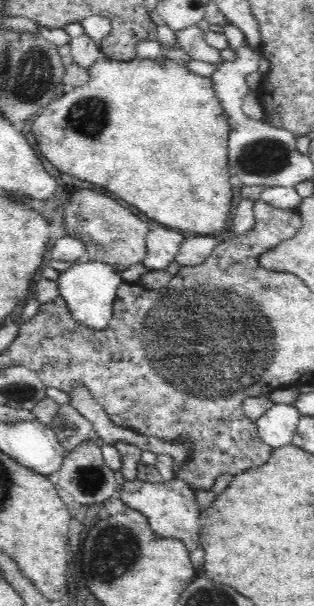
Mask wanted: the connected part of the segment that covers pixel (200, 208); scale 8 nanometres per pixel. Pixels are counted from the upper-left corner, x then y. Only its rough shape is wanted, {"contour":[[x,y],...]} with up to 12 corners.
{"contour":[[100,58],[40,152],[215,236],[237,189],[211,77]]}

